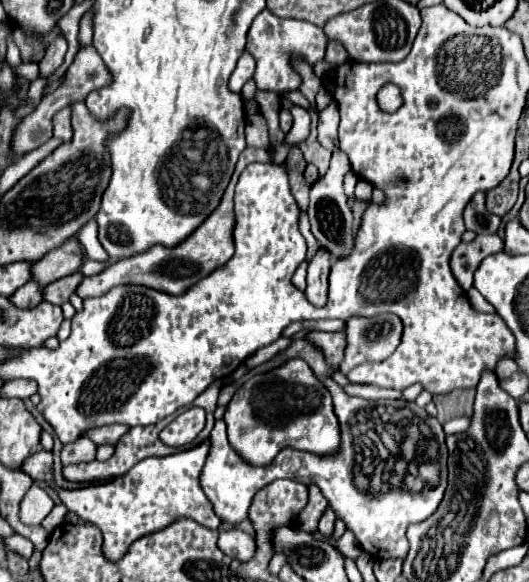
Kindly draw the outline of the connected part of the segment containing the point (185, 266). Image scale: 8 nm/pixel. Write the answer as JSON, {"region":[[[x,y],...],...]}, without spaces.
{"region":[[[246,148],[240,154],[234,176],[232,176],[232,180],[230,180],[230,184],[224,192],[224,198],[222,198],[220,206],[214,210],[214,214],[210,214],[204,220],[204,224],[188,240],[184,240],[176,248],[154,246],[152,250],[148,250],[140,256],[132,256],[128,260],[114,262],[108,268],[104,268],[100,274],[84,277],[77,287],[76,294],[82,300],[86,300],[86,298],[92,298],[92,296],[100,296],[100,294],[108,292],[108,288],[114,288],[114,286],[120,286],[120,284],[140,284],[140,286],[154,288],[158,292],[168,292],[168,294],[178,296],[178,294],[186,292],[190,286],[194,286],[196,282],[200,282],[202,278],[206,278],[208,274],[212,274],[218,266],[224,266],[234,254],[234,238],[232,238],[232,232],[234,232],[234,200],[232,200],[234,186],[236,186],[236,180],[240,176],[240,172],[252,162],[264,162],[264,164],[272,162],[270,152],[266,148],[264,150]]]}

